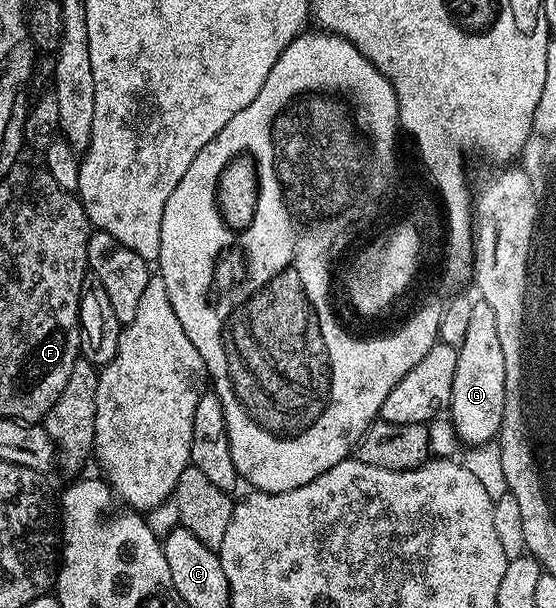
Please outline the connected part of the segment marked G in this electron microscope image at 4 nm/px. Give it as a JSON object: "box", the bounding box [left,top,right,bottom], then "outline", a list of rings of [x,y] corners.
{"box":[449,300,505,446],"outline":[[[476,300],[469,318],[469,332],[465,343],[458,345],[457,371],[453,371],[453,391],[449,414],[455,424],[455,433],[464,441],[464,446],[484,445],[499,436],[501,419],[505,411],[505,390],[501,387],[503,364],[501,342],[497,336],[497,322],[489,303]]]}

